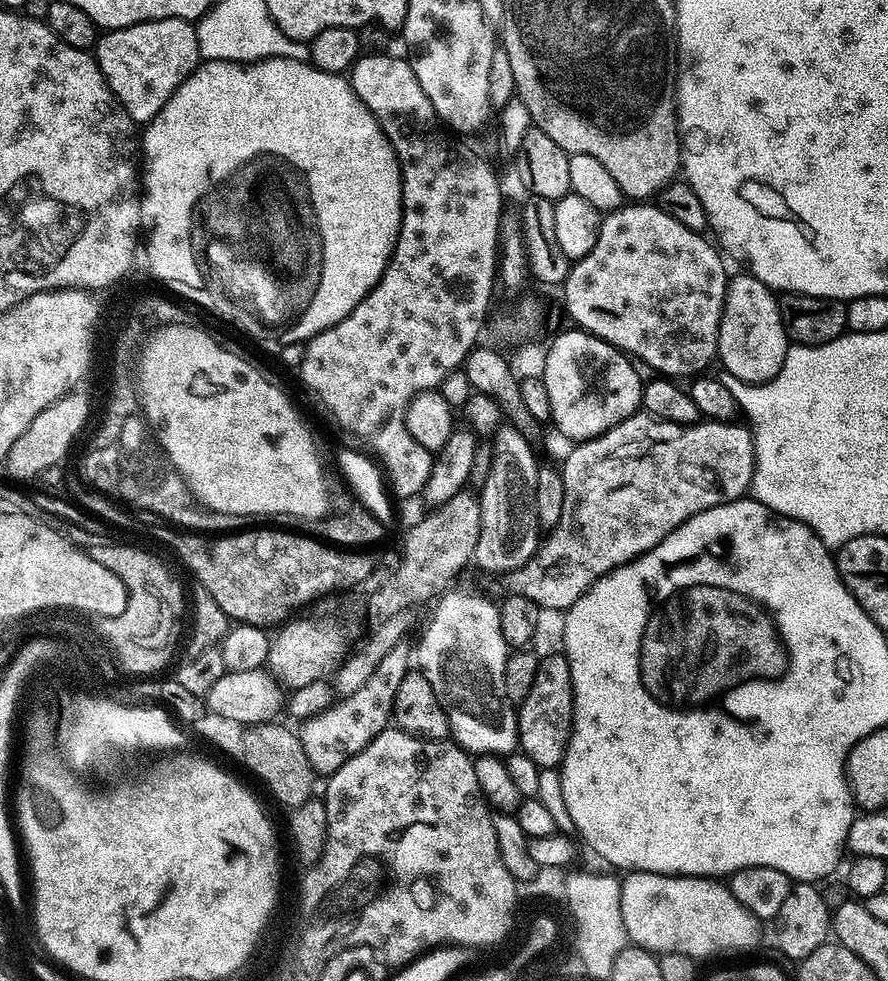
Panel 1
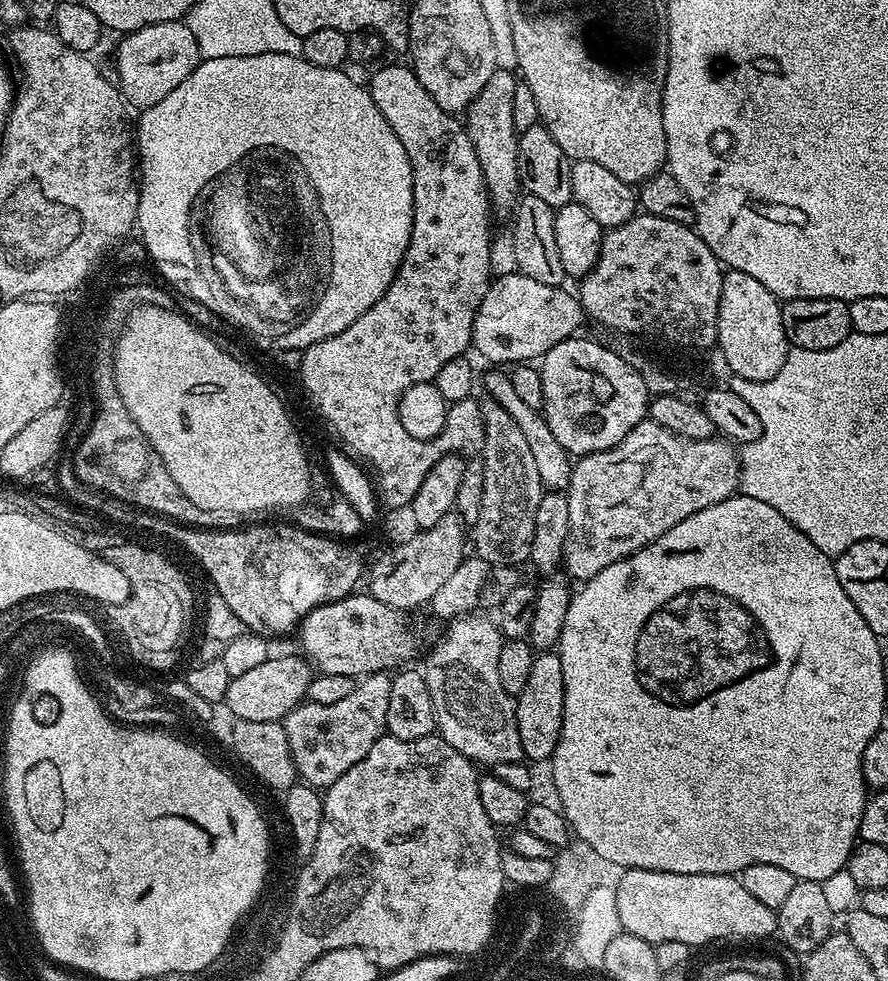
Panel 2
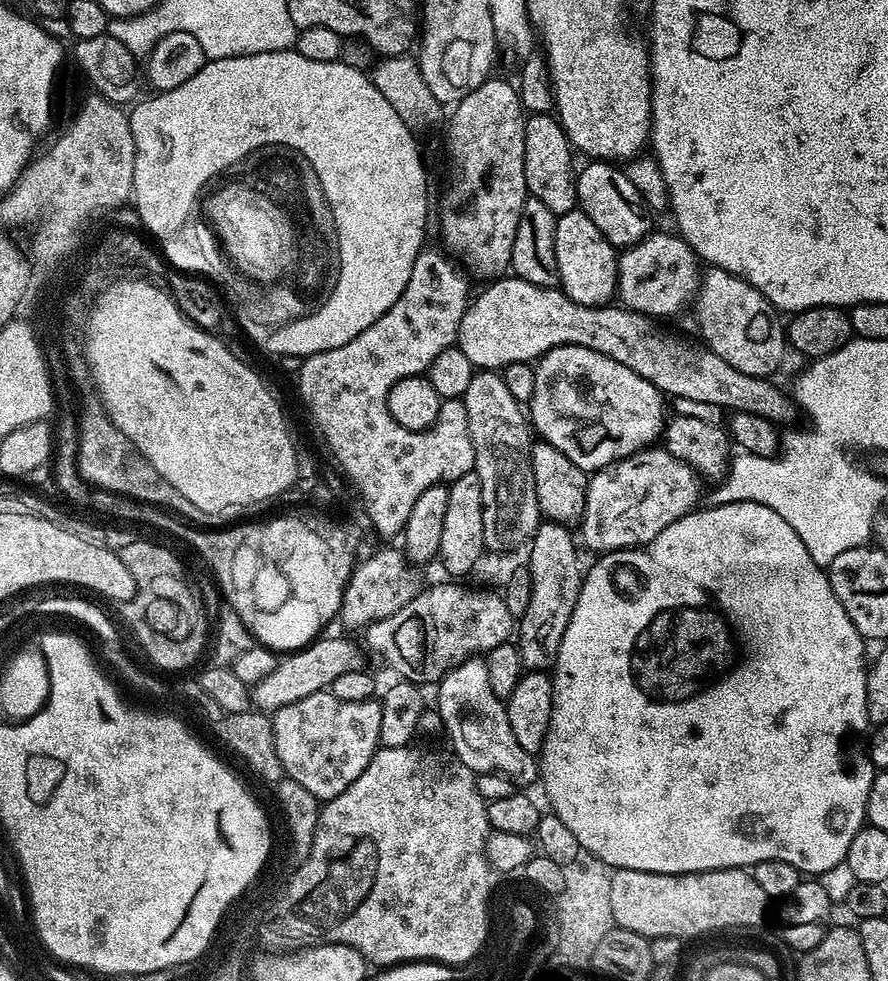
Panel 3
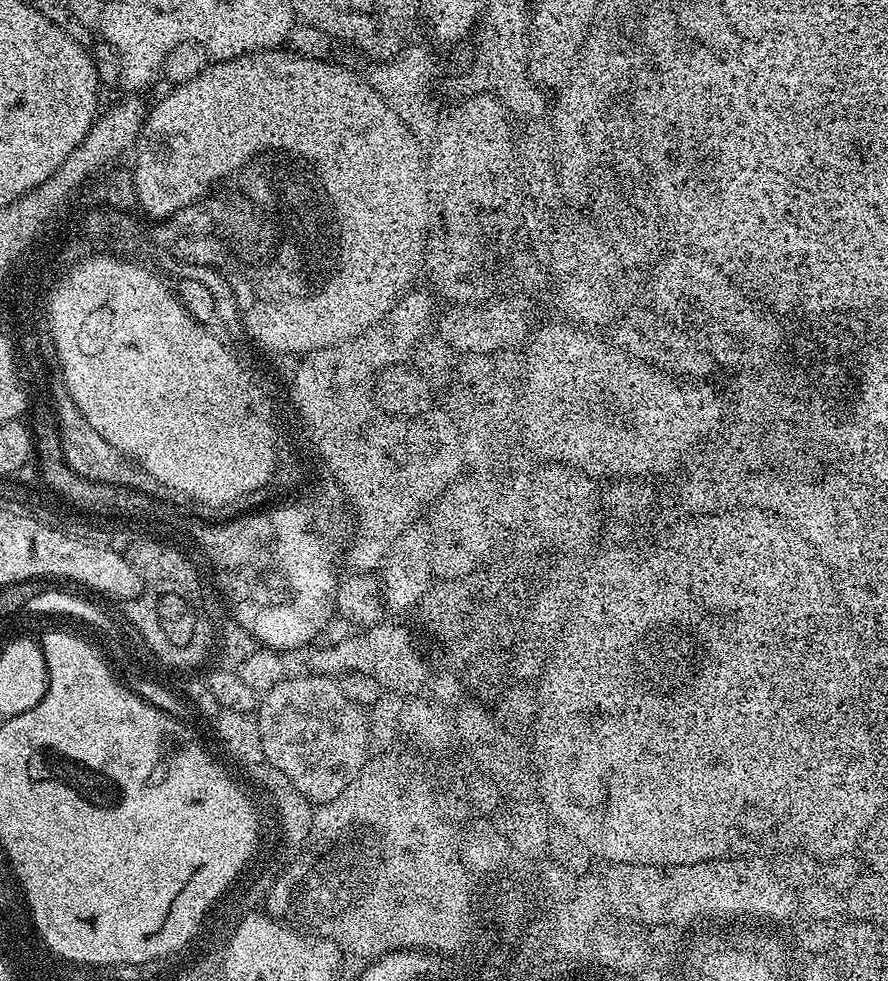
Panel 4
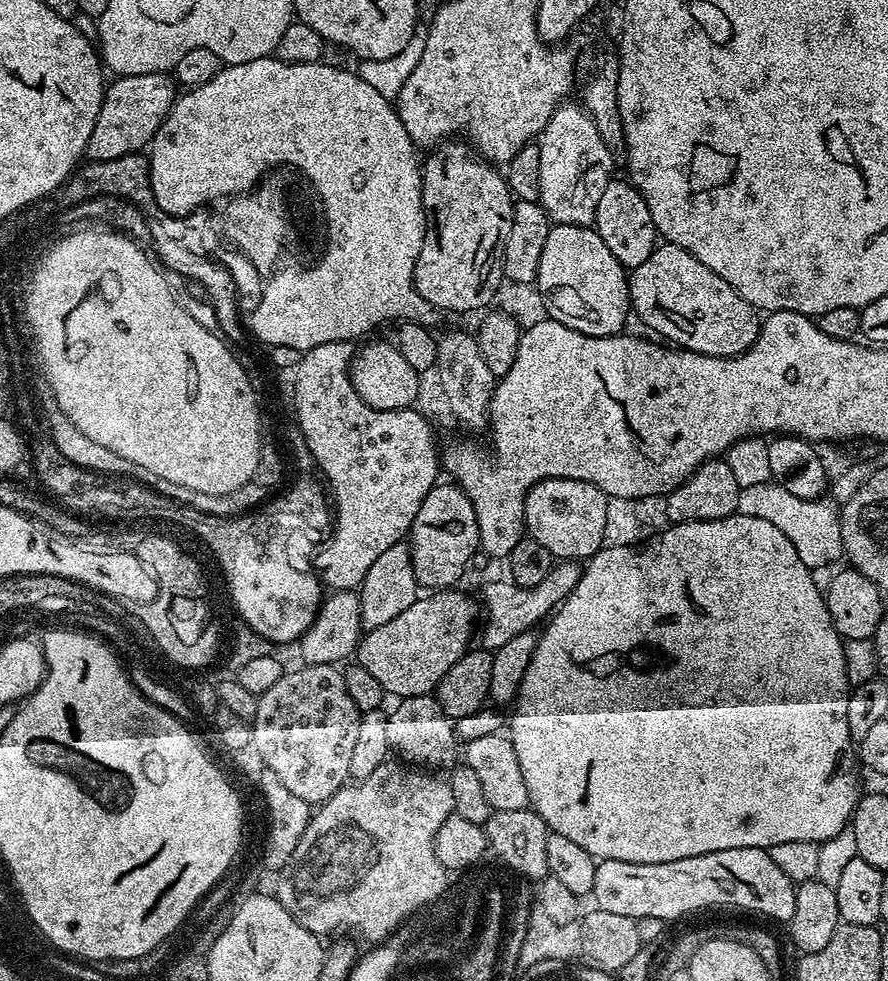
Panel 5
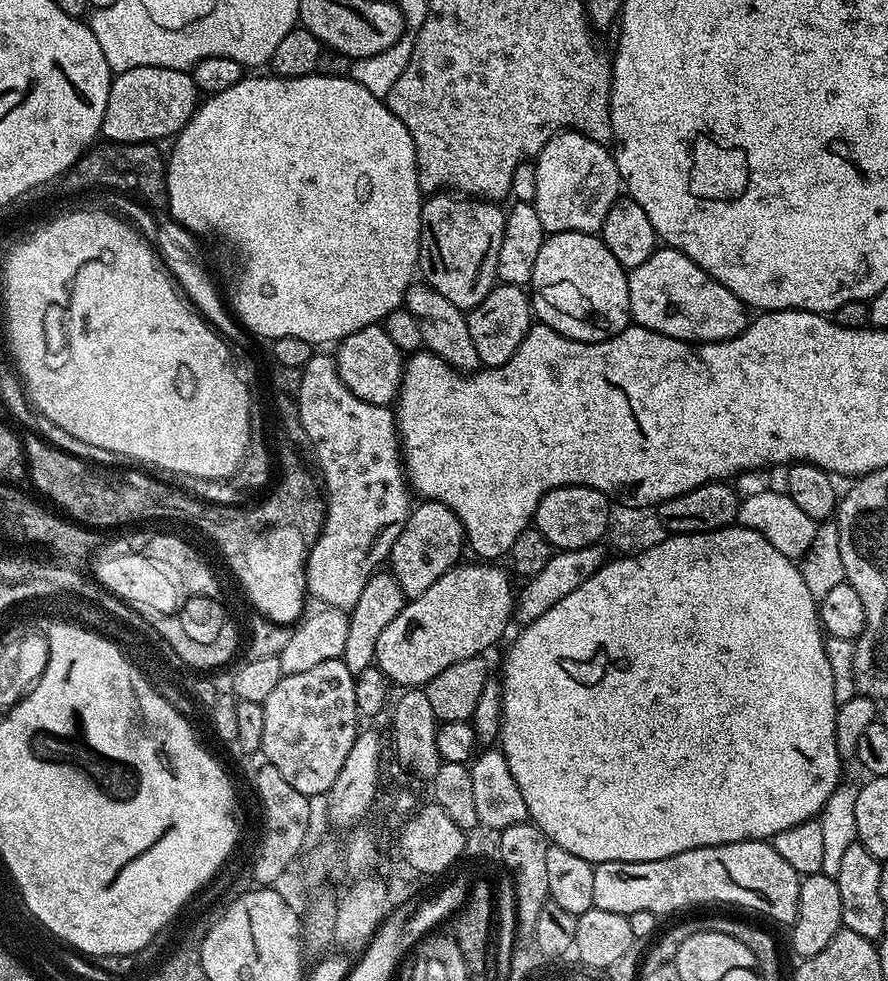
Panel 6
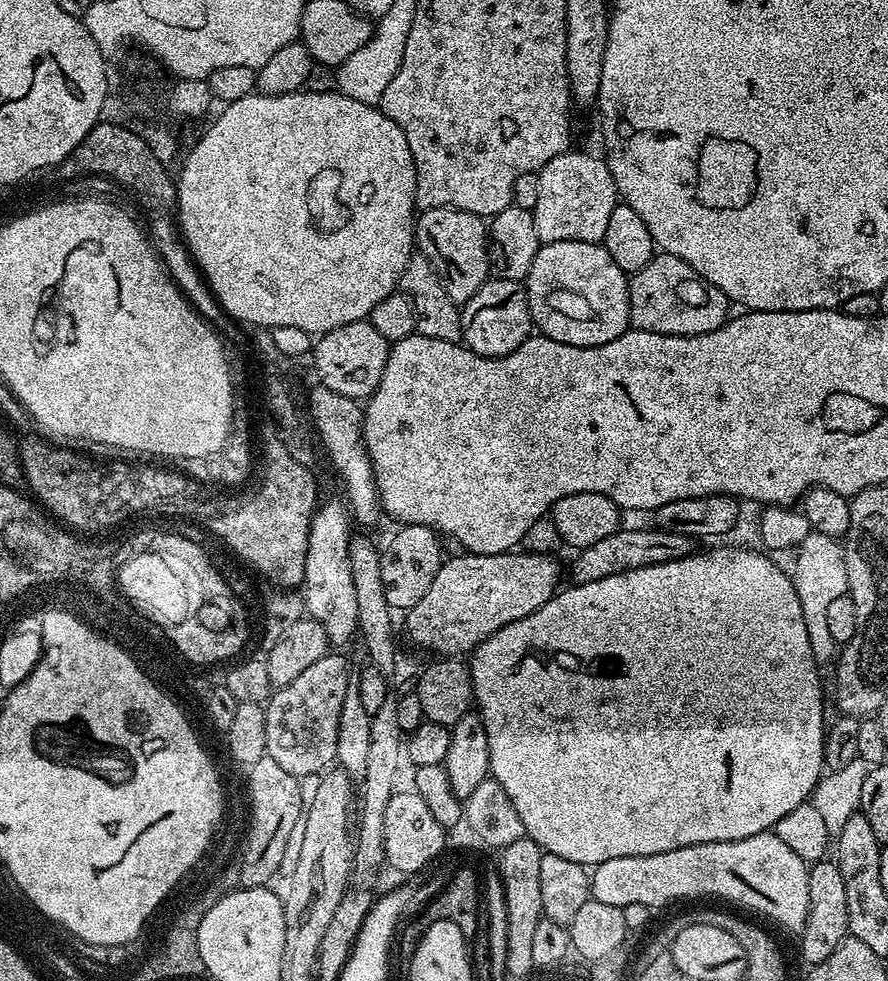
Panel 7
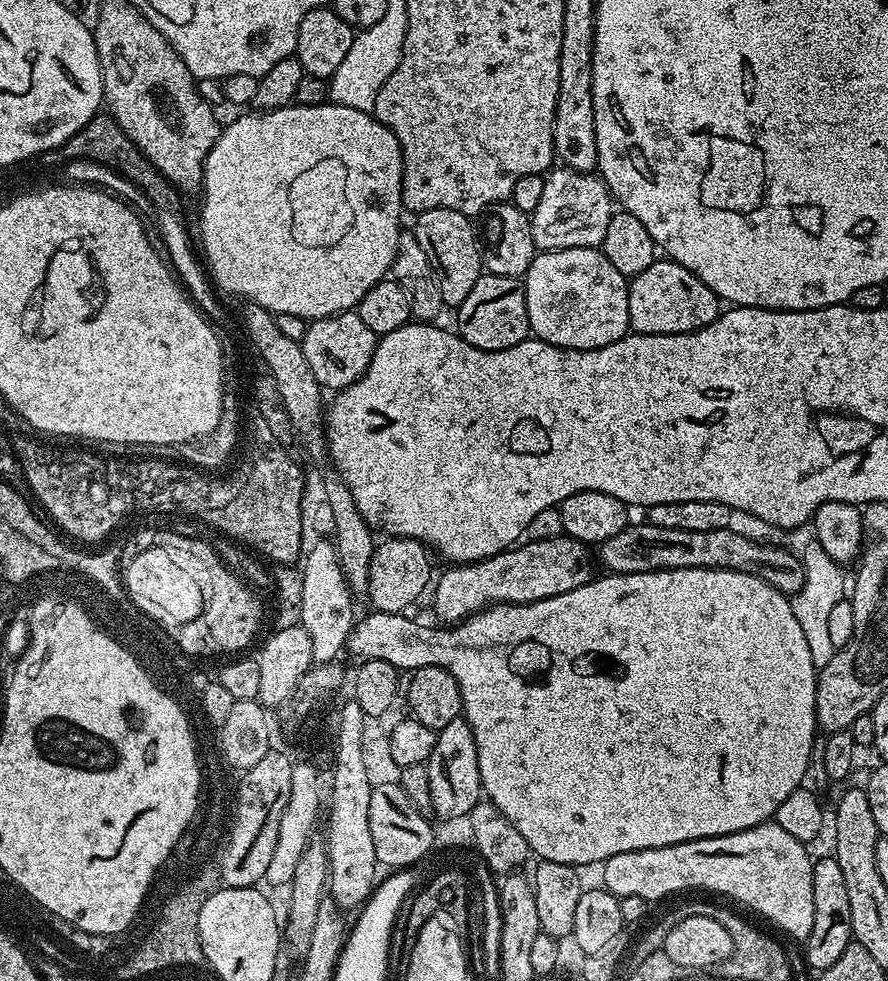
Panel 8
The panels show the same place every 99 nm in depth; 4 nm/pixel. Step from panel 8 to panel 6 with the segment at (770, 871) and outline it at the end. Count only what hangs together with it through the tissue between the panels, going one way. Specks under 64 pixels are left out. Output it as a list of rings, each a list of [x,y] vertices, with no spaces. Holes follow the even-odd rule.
[[[743,840],[733,844],[719,844],[713,848],[695,848],[686,850],[682,854],[674,854],[670,858],[658,858],[654,862],[602,862],[594,867],[594,905],[602,910],[617,912],[623,916],[634,914],[638,910],[650,910],[656,917],[664,918],[667,912],[680,912],[683,908],[692,908],[695,904],[712,904],[717,900],[720,904],[737,904],[740,908],[753,908],[756,912],[761,912],[764,916],[769,916],[772,920],[777,920],[785,926],[791,925],[798,914],[798,896],[800,894],[800,882],[802,877],[774,850],[771,843],[762,840]]]

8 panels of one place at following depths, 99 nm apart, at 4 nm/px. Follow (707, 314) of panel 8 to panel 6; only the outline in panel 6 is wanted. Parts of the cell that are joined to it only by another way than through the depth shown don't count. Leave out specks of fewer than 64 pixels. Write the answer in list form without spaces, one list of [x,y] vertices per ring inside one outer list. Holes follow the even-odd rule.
[[[667,246],[657,247],[655,252],[642,262],[642,266],[628,272],[628,289],[630,290],[630,310],[632,320],[646,330],[654,330],[658,334],[666,334],[670,338],[691,340],[697,344],[722,342],[742,334],[750,323],[749,309],[722,282],[710,278],[706,270],[702,270],[684,252]]]

